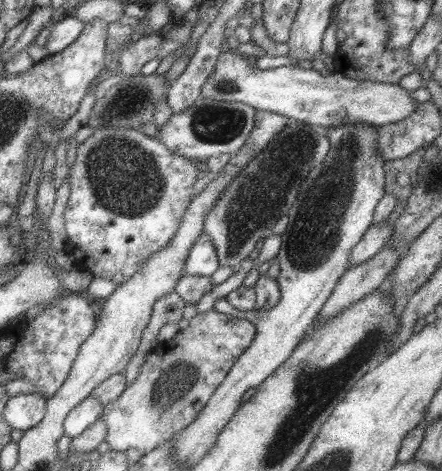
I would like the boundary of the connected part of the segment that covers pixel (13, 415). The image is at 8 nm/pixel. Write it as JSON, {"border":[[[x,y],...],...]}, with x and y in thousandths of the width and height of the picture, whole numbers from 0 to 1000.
{"border":[[[79,834],[41,837],[18,845],[5,879],[20,907],[57,915],[93,894],[104,849],[81,839]]]}

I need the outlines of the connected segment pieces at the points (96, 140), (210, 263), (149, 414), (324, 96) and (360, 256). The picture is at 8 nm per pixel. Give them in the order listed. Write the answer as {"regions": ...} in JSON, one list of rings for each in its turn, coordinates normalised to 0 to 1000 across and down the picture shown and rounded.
{"regions":[[[[215,272],[210,285],[201,289],[186,306],[179,306],[172,323],[170,344],[154,361],[156,369],[156,420],[143,448],[145,486],[154,518],[165,518],[161,541],[167,552],[179,552],[192,575],[201,575],[210,588],[240,590],[253,594],[262,603],[274,603],[296,590],[305,577],[328,558],[328,552],[346,537],[357,535],[387,503],[396,501],[396,493],[405,488],[410,461],[419,452],[419,444],[430,433],[428,418],[432,401],[443,382],[452,346],[439,340],[419,338],[405,329],[387,325],[355,293],[328,289],[312,276],[292,272]]],[[[455,495],[419,548],[412,584],[450,584],[473,588],[493,567],[493,550],[477,505]]],[[[473,654],[430,675],[423,694],[405,696],[380,722],[355,726],[351,737],[328,752],[310,800],[285,817],[283,828],[258,854],[231,866],[226,887],[242,909],[235,936],[247,943],[249,955],[283,960],[296,949],[328,964],[346,955],[355,943],[394,930],[405,913],[419,909],[446,883],[477,843],[477,834],[505,809],[532,762],[563,735],[577,707],[575,688],[561,679],[532,677]]],[[[529,106],[500,108],[491,119],[477,157],[455,178],[455,202],[464,208],[498,214],[527,214],[575,227],[577,236],[606,236],[622,244],[665,253],[688,263],[717,270],[762,270],[769,265],[826,263],[857,270],[894,261],[910,251],[925,248],[948,223],[928,206],[930,193],[912,191],[900,176],[869,176],[842,170],[794,168],[771,155],[753,153],[749,159],[729,161],[708,146],[681,146],[667,138],[627,140],[624,144],[586,149],[563,140],[550,117]]],[[[880,463],[862,467],[857,476],[837,476],[821,495],[812,514],[794,527],[790,539],[787,565],[810,565],[837,552],[857,531],[864,531],[876,507],[889,495],[889,476],[878,473]]]]}

